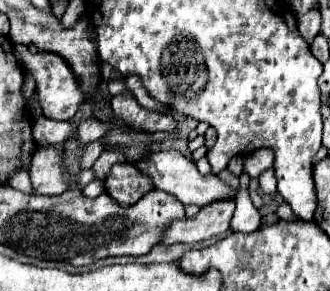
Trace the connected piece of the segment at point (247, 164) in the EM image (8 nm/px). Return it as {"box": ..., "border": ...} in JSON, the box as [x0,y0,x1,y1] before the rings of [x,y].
{"box":[244,148,274,178],"border":[[[260,148],[246,156],[244,160],[244,170],[250,174],[250,178],[258,178],[268,166],[274,164],[274,152],[270,148]]]}

